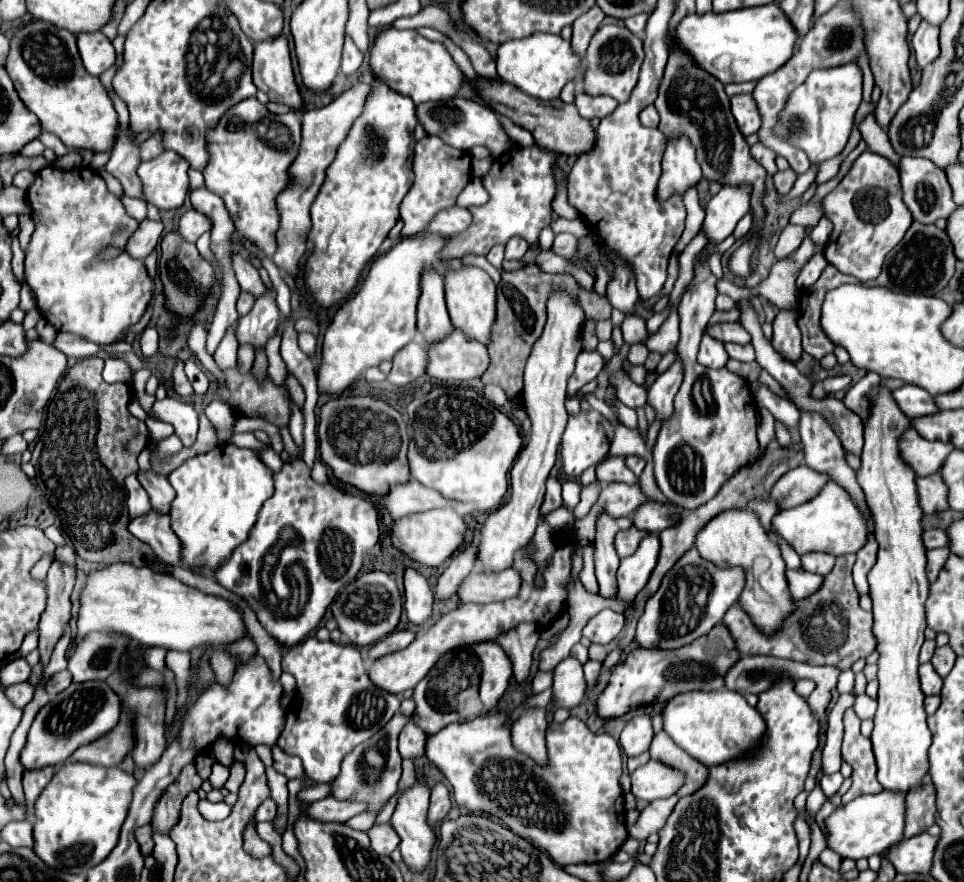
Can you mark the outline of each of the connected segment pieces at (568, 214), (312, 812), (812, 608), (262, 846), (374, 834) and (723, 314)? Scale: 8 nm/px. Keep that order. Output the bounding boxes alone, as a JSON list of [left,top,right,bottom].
[[553,168,579,220],[305,796,365,822],[723,554,875,672],[245,824,271,856],[369,824,399,856],[707,306,741,326]]

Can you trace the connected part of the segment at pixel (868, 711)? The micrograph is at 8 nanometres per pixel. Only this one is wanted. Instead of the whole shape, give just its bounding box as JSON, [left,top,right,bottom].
[853,694,873,720]

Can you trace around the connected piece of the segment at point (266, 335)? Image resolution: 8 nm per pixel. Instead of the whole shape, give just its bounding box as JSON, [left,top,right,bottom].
[235,268,281,350]

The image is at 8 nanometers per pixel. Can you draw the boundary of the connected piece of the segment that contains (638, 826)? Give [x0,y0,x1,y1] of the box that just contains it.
[627,796,679,842]

